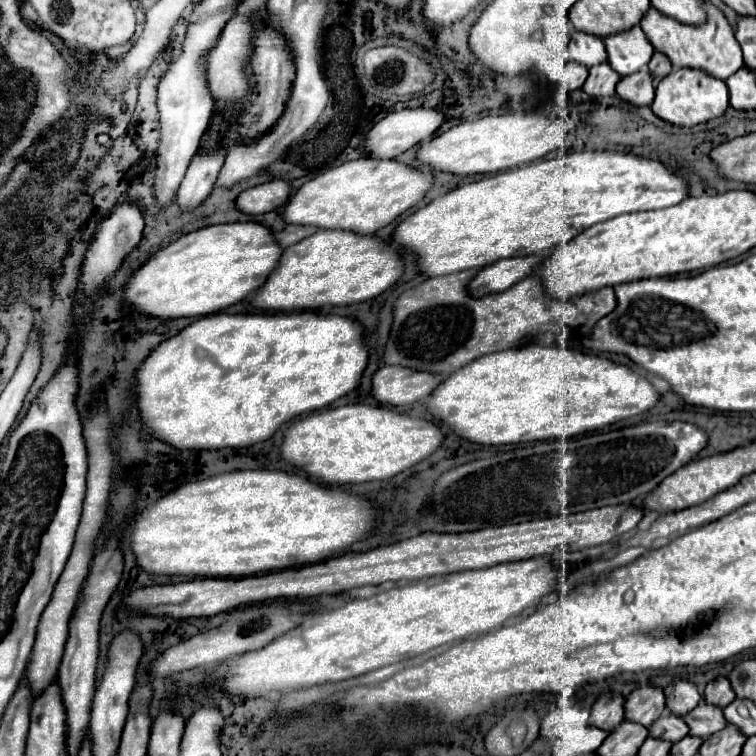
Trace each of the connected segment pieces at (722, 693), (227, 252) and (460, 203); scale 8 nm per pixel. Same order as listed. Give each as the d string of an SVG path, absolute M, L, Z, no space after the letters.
M719 676L719 678L711 680L711 682L707 684L703 696L705 696L707 702L717 704L717 706L721 706L721 708L725 708L729 702L735 700L735 692L733 692L733 688L731 688L731 682L729 682L729 678L725 678L725 676Z
M235 222L217 224L183 234L163 250L159 250L125 286L125 300L139 312L157 318L183 318L183 316L207 316L221 312L257 292L281 260L283 248L277 246L273 230L259 222Z
M617 150L569 152L551 160L507 170L491 178L469 182L445 196L435 198L397 226L395 240L419 254L421 268L427 276L441 276L469 268L483 268L501 258L547 254L597 222L605 222L619 214L675 206L687 196L689 182L659 160Z

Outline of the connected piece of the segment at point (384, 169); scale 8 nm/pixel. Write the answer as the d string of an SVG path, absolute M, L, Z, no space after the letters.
M363 156L335 166L303 184L285 206L287 224L311 224L327 230L351 230L375 234L403 212L413 208L433 188L435 178L423 170L405 166L397 160Z

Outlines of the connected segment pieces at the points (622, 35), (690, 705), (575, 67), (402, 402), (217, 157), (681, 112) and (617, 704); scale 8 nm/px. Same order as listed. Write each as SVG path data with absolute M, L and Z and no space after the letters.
M639 24L617 34L609 34L605 36L603 42L607 48L609 64L621 76L641 70L643 66L649 64L653 56L653 46L645 38L645 32L641 30Z
M677 680L665 688L665 698L667 698L667 708L673 714L685 716L689 710L693 710L699 704L701 694L697 684L689 680Z
M569 60L569 62L565 62L563 72L561 72L561 88L563 90L577 90L583 86L585 78L587 78L587 68L581 66L579 62Z
M383 366L373 376L373 396L391 406L409 406L427 398L439 384L441 376L417 372L405 366Z
M225 148L213 152L197 152L177 192L177 206L181 212L195 210L213 190L213 182L223 166Z
M679 68L673 70L671 74L663 76L657 82L655 88L655 100L651 104L653 112L677 126L695 126L701 122L707 122L711 118L717 118L725 112L725 108L729 106L729 90L727 84L703 70L697 68Z
M617 692L599 696L591 708L589 722L601 726L603 730L613 730L623 720L625 720L625 698Z

